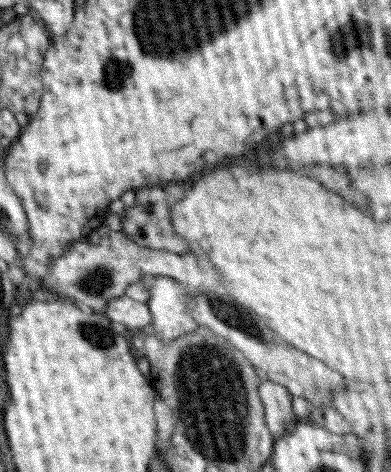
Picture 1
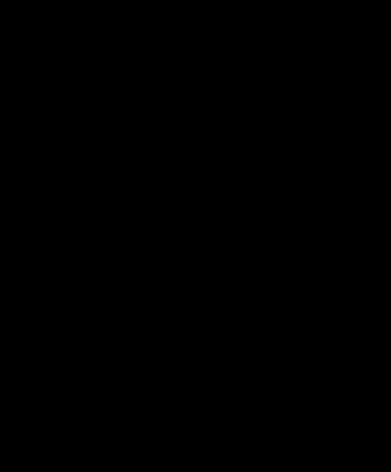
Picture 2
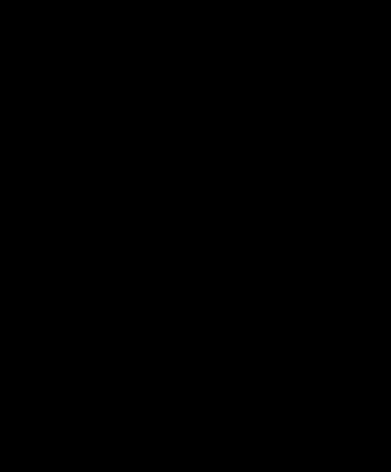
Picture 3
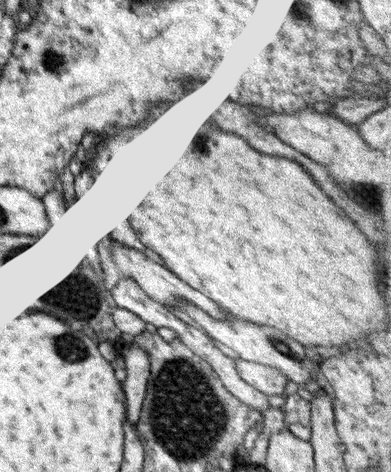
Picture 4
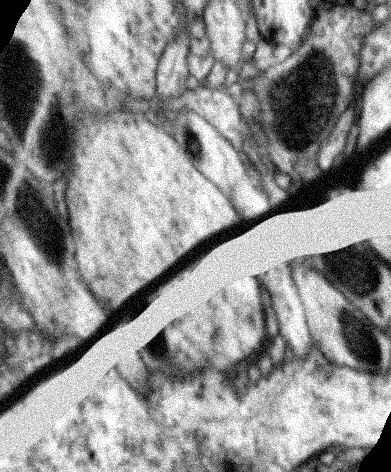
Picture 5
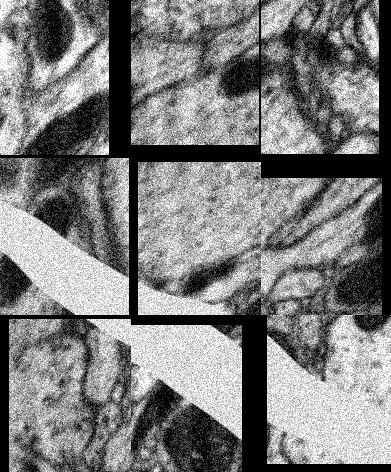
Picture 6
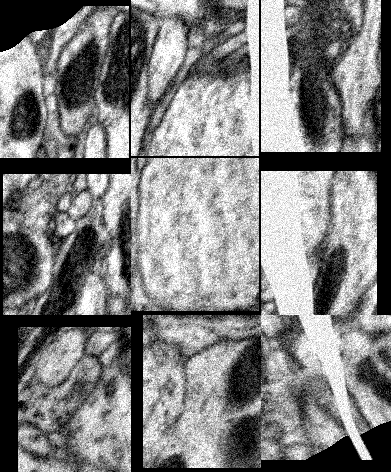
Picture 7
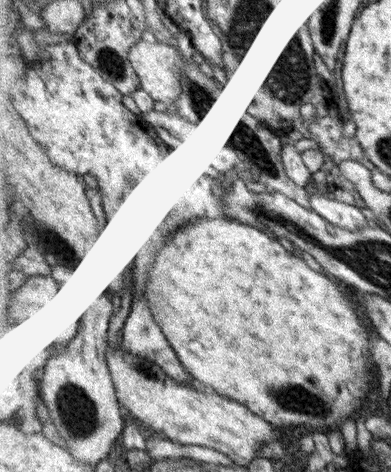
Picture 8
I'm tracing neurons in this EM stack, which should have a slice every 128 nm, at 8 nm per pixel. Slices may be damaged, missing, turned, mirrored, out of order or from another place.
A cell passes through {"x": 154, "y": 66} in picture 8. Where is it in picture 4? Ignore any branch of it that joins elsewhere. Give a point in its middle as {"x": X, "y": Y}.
{"x": 292, "y": 461}

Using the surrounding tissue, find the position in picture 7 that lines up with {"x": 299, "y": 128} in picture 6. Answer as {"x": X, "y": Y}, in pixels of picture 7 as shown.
{"x": 209, "y": 110}

